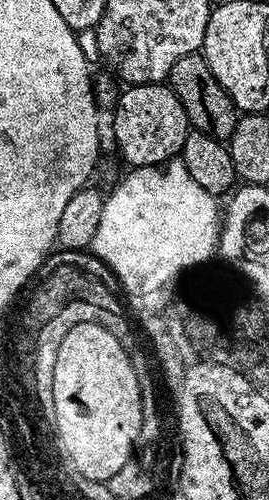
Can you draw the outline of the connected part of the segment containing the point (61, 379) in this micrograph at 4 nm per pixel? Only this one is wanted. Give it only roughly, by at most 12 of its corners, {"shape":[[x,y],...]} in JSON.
{"shape":[[105,326],[57,350],[57,444],[114,481],[143,421],[131,355]]}

